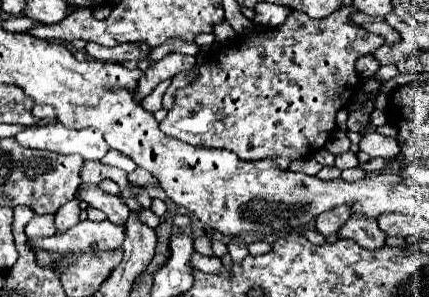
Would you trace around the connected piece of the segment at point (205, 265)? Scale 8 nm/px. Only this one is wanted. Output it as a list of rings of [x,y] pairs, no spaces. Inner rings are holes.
[[[197,251],[193,253],[191,263],[193,263],[193,267],[195,267],[195,269],[199,269],[199,271],[203,271],[203,273],[209,273],[209,271],[219,271],[219,269],[221,269],[221,259],[219,259],[219,257],[215,257],[215,255],[205,257],[205,255],[197,253]]]

